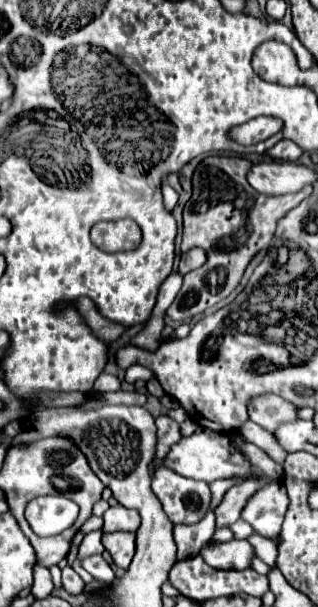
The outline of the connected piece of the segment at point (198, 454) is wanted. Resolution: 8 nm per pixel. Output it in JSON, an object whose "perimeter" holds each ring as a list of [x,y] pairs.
{"perimeter":[[[197,427],[193,435],[181,437],[181,441],[171,445],[165,461],[155,459],[153,469],[157,469],[159,465],[165,465],[167,469],[171,469],[181,477],[205,481],[205,483],[213,483],[215,479],[227,479],[227,477],[239,477],[241,481],[245,477],[251,477],[251,463],[243,457],[243,453],[239,453],[223,433],[211,431],[205,427]]]}

